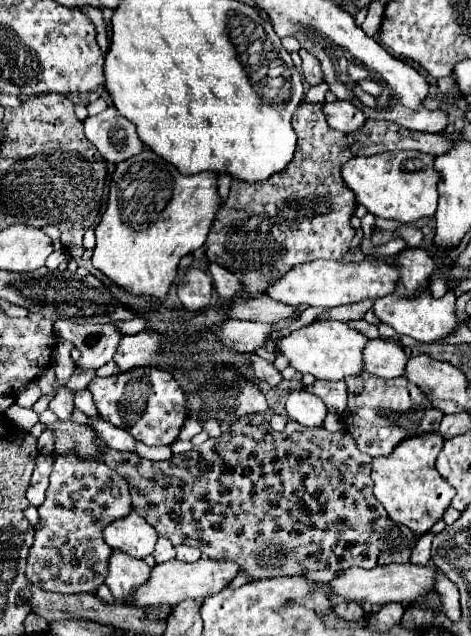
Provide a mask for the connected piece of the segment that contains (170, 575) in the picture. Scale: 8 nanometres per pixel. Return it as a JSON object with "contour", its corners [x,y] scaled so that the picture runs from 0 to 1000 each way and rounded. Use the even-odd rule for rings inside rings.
{"contour":[[[425,879],[416,885],[386,885],[386,882],[352,882],[352,885],[335,885],[323,892],[318,907],[310,910],[310,917],[301,917],[297,923],[289,923],[276,932],[276,951],[280,954],[335,954],[335,951],[378,951],[395,942],[437,942],[442,936],[454,936],[463,929],[471,929],[505,901],[505,888],[501,885],[463,885],[463,882],[446,882],[446,879]]]}

